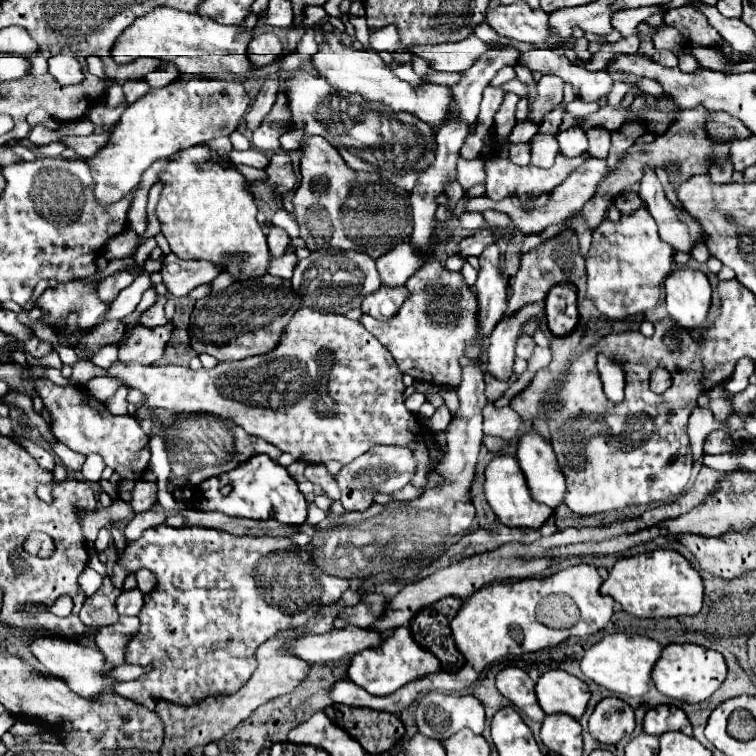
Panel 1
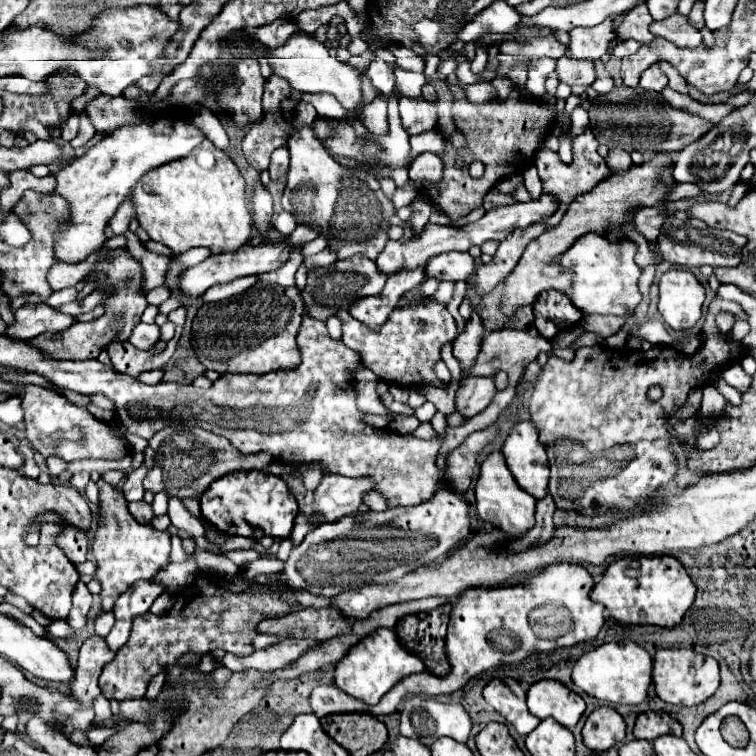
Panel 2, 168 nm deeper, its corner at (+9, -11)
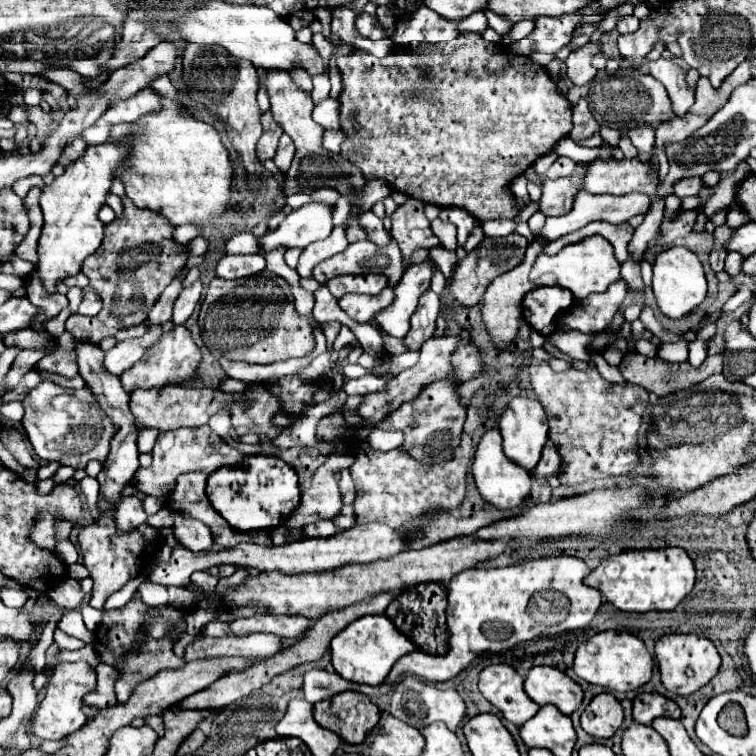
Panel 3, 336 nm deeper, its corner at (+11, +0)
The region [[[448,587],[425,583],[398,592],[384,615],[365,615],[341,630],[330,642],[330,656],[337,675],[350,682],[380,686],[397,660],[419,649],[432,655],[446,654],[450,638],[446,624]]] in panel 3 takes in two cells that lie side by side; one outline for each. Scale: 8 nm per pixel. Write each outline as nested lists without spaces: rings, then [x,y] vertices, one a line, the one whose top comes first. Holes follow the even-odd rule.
[[[425,583],[398,592],[396,599],[388,604],[384,615],[393,621],[394,626],[415,643],[416,649],[432,655],[446,654],[450,638],[446,624],[448,587],[441,583]]]
[[[365,615],[341,630],[330,642],[330,656],[337,675],[350,682],[380,686],[397,660],[416,650],[415,643],[404,636],[386,615]]]

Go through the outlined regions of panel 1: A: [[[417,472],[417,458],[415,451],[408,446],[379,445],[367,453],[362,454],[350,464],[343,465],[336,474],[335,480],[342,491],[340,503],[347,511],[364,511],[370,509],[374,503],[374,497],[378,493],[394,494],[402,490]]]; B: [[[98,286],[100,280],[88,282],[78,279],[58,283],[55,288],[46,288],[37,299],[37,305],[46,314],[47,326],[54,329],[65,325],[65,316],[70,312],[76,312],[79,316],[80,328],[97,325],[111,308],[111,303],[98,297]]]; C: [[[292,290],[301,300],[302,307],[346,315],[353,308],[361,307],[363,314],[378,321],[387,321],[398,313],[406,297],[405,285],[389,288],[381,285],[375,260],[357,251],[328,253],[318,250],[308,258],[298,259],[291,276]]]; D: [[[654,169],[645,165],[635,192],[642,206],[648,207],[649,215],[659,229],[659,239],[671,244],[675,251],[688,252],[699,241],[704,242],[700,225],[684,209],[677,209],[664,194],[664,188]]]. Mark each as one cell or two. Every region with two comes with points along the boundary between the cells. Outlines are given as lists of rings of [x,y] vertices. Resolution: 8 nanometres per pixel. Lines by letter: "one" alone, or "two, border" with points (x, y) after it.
A: one
B: one
C: two, border (380, 284), (362, 302), (361, 306)
D: one

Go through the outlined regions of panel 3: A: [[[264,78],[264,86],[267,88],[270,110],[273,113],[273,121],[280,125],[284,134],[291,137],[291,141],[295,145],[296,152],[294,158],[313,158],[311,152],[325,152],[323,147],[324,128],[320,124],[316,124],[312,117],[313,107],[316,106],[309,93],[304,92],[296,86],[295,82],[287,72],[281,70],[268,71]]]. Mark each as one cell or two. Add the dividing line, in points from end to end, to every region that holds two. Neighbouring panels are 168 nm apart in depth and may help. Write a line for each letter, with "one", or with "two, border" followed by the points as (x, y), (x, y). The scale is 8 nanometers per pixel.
A: one

